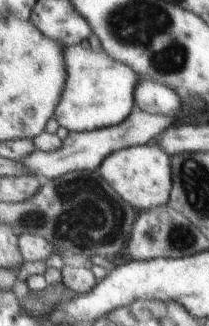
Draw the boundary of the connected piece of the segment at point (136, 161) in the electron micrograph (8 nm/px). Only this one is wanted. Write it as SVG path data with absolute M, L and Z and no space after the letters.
M152 141L146 145L129 147L110 154L98 168L100 176L108 180L115 192L137 212L168 204L172 191L171 158Z

